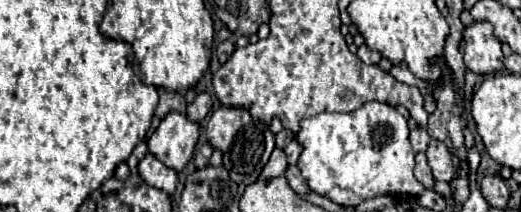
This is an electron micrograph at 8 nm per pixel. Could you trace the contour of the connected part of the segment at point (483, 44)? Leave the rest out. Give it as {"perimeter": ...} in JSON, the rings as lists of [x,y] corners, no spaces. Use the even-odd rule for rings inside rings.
{"perimeter":[[[475,22],[465,28],[465,66],[475,74],[491,74],[505,70],[501,42],[493,38],[493,26],[489,22]]]}

